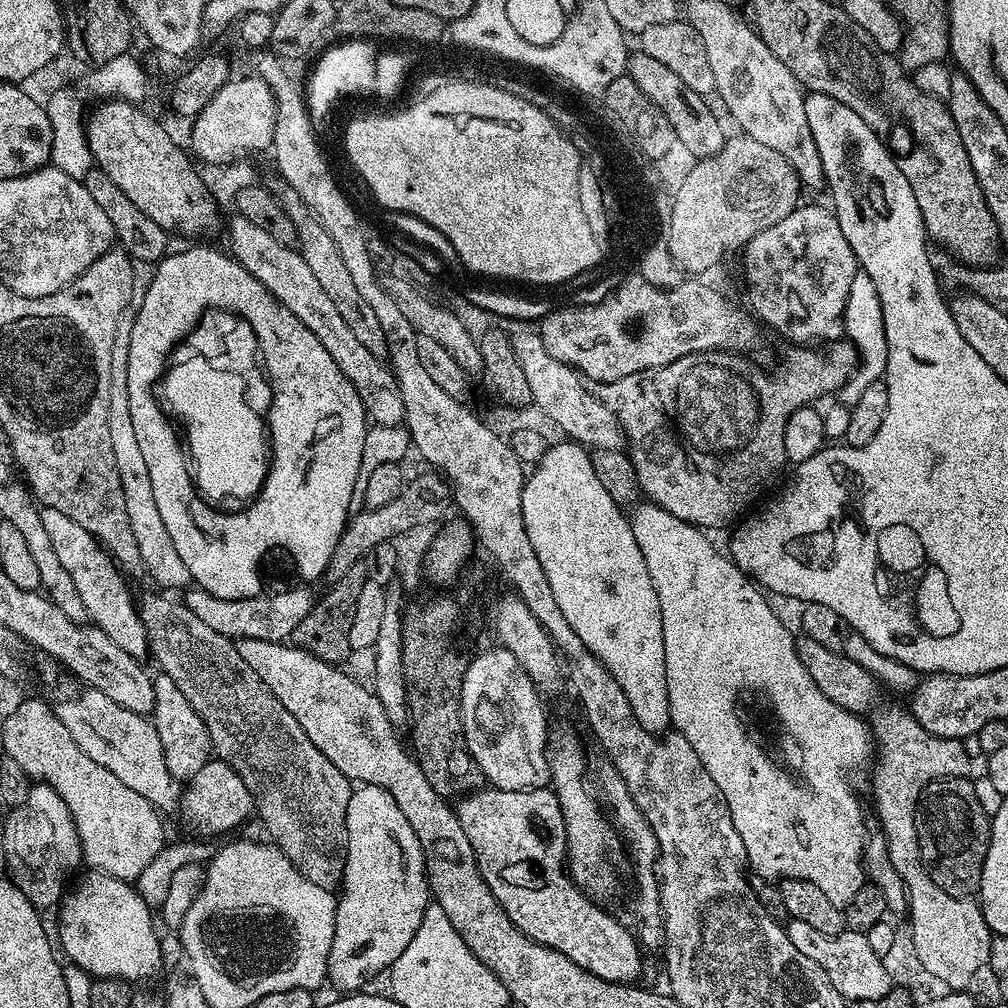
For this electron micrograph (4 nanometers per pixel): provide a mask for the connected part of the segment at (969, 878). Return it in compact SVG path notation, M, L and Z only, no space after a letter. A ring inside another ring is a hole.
M950 776L947 784L933 785L928 789L928 795L924 797L924 805L921 807L920 835L924 844L925 855L924 868L937 886L946 890L946 894L957 898L972 898L980 891L982 882L982 866L988 853L988 839L992 837L992 821L990 812L984 809L980 796L976 793L977 785L973 781L960 783L957 776Z

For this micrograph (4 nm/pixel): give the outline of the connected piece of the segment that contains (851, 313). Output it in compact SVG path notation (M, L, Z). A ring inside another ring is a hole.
M857 270L854 274L854 282L850 282L850 294L846 298L842 317L842 332L856 349L858 357L852 375L838 390L838 397L840 396L844 406L851 406L854 402L858 402L858 397L865 392L866 386L870 386L870 382L883 380L884 372L888 368L888 347L882 322L882 302L878 302L878 290L874 290L874 282L870 282L870 274L866 274L863 270Z

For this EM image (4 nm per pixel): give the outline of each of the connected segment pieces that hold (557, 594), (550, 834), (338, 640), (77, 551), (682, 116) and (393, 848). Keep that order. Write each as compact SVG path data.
M563 442L564 444L553 443L541 458L539 464L535 465L527 473L524 489L522 490L522 522L526 526L526 534L530 534L530 546L534 546L534 554L538 562L546 570L546 578L550 578L550 590L554 590L554 598L558 601L558 610L570 622L570 630L582 638L582 642L593 652L604 664L606 670L622 686L630 706L634 710L634 718L647 732L664 734L669 731L672 719L670 718L670 702L666 690L666 654L664 653L664 639L662 638L662 610L658 606L658 594L654 590L654 582L650 582L650 570L646 570L646 558L642 558L642 550L638 550L638 541L634 538L631 519L626 515L625 509L606 494L602 482L594 474L594 466L589 449L585 445L575 442Z
M484 786L467 793L462 800L461 804L455 805L456 816L462 822L462 830L466 830L466 838L470 838L470 846L474 846L478 870L486 886L496 896L510 922L534 942L566 954L570 962L578 962L582 970L590 970L590 974L606 982L632 984L639 981L636 979L640 976L642 948L635 935L629 929L627 932L604 909L607 907L582 892L568 874L565 864L568 850L566 822L562 806L551 787L506 790Z
M360 561L350 566L342 578L333 581L332 587L321 599L313 603L310 614L292 631L290 637L293 645L299 646L320 661L339 665L348 654L349 622L354 618L354 607L365 582L370 578L370 566L367 561Z
M41 507L40 517L42 526L46 526L46 535L50 537L50 543L54 545L58 559L62 561L62 567L66 569L66 574L70 574L70 579L78 589L78 598L82 598L87 619L97 628L101 628L115 644L122 646L126 654L137 658L144 658L144 655L147 657L150 652L148 635L138 611L137 601L134 596L132 600L125 573L108 555L104 545L86 530L82 530L78 522L66 518L62 510Z
M636 50L629 55L626 75L634 80L638 89L650 98L650 102L658 110L666 114L666 118L674 128L677 145L680 148L684 147L692 158L713 156L718 154L718 150L722 150L726 131L724 132L723 126L720 125L719 118L712 113L712 108L708 105L709 101L694 90L690 90L690 86L686 86L686 82L682 82L678 74L673 74L667 66L662 66L662 62L650 58L650 54Z
M365 784L357 787L353 791L350 798L350 806L346 806L346 851L344 854L344 879L342 887L338 892L336 902L336 917L334 918L334 942L330 942L330 954L328 955L328 974L327 983L333 984L340 994L356 994L361 991L360 988L367 980L372 980L380 971L391 969L392 964L398 958L398 954L402 954L402 950L406 950L406 946L410 946L410 938L414 938L414 934L418 931L418 926L422 926L422 914L426 914L430 903L430 893L428 890L428 877L424 875L424 855L422 854L422 846L418 842L418 838L414 838L414 830L410 826L410 822L406 822L406 814L402 814L402 810L398 810L398 802L394 802L394 798L390 798L390 794L386 790L382 790L373 784Z

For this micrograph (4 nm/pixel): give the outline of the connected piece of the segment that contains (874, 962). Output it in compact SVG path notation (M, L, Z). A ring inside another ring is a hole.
M789 919L786 927L790 942L794 942L794 950L806 954L813 962L818 962L822 970L826 970L834 990L844 996L845 1001L865 1000L866 998L882 998L893 985L891 975L886 972L881 957L870 948L867 935L863 932L839 932L837 936L818 934L807 922Z

